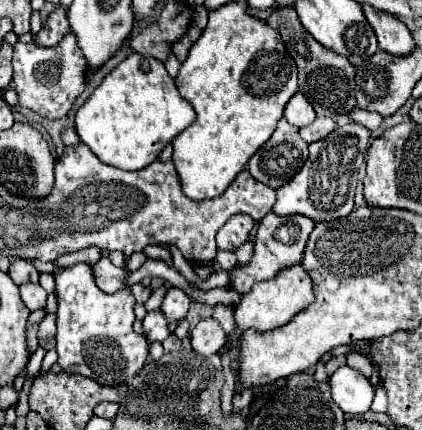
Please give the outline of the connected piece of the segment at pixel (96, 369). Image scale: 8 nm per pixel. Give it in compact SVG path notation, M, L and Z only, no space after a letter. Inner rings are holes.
M78 263L56 275L56 297L56 351L58 365L64 373L82 375L110 387L130 381L144 367L148 359L148 341L132 329L136 317L130 287L124 287L124 293L106 295L94 287L90 265Z

